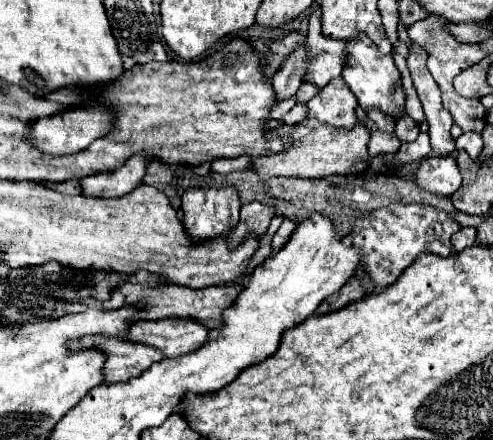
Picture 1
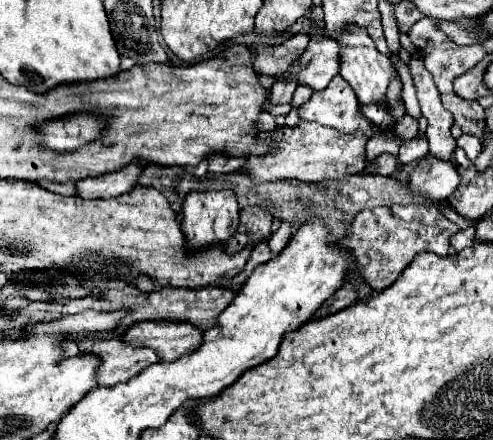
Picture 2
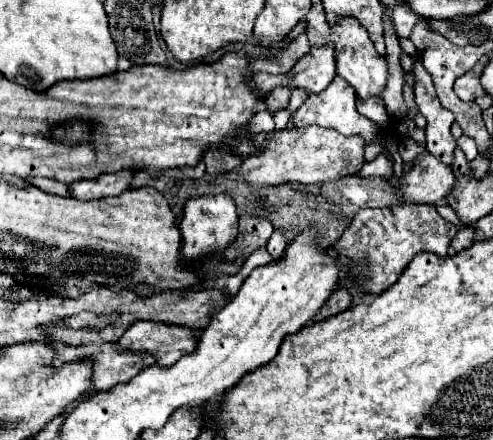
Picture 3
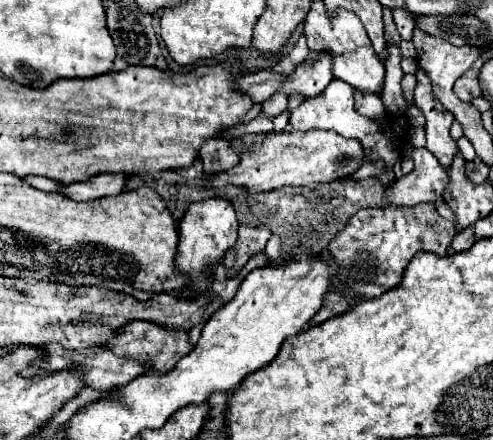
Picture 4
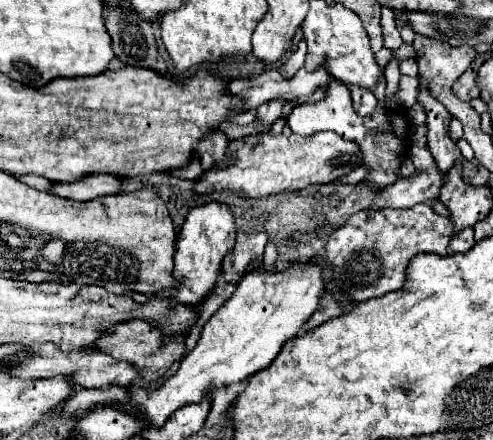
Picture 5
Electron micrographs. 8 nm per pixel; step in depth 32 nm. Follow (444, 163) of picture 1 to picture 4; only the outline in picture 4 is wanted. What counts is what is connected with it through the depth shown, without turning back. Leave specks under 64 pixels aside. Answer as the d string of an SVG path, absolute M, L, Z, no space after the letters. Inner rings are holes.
M426 148L412 150L414 172L398 178L386 188L386 202L392 206L414 206L420 202L434 204L448 184L448 170L440 168L438 160Z

